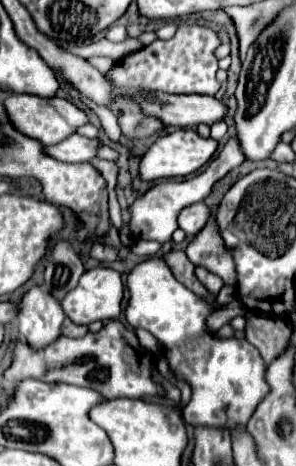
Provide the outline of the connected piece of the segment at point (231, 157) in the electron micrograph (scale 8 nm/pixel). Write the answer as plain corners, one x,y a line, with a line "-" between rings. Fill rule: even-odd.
230,139
220,151
218,155
208,163
208,167
190,177
190,179
184,179
184,181
162,181
162,183
156,183
152,189
148,189
142,197
138,197
130,207
130,221
128,221
128,227
130,227
130,235
134,241
140,241
140,239
150,239
150,241
160,241
160,243
166,243
172,239
172,233
178,229
176,225
176,217
180,215
180,211
184,207
190,207
192,203
200,203
204,201
212,187
224,179
232,169
240,167
244,163
244,153
240,149
240,143
238,139

